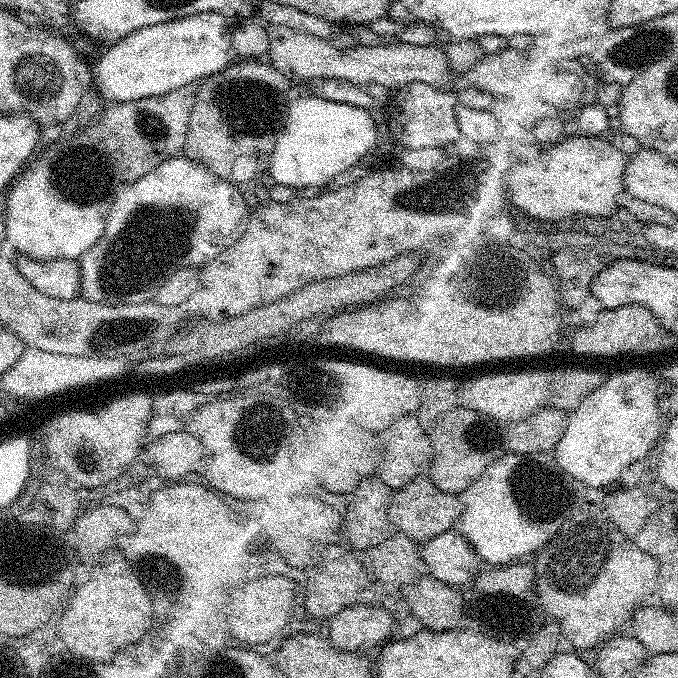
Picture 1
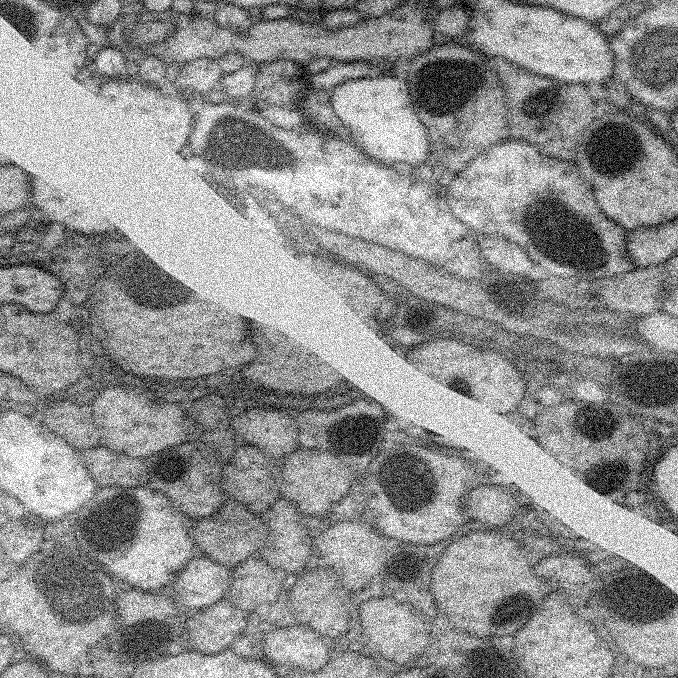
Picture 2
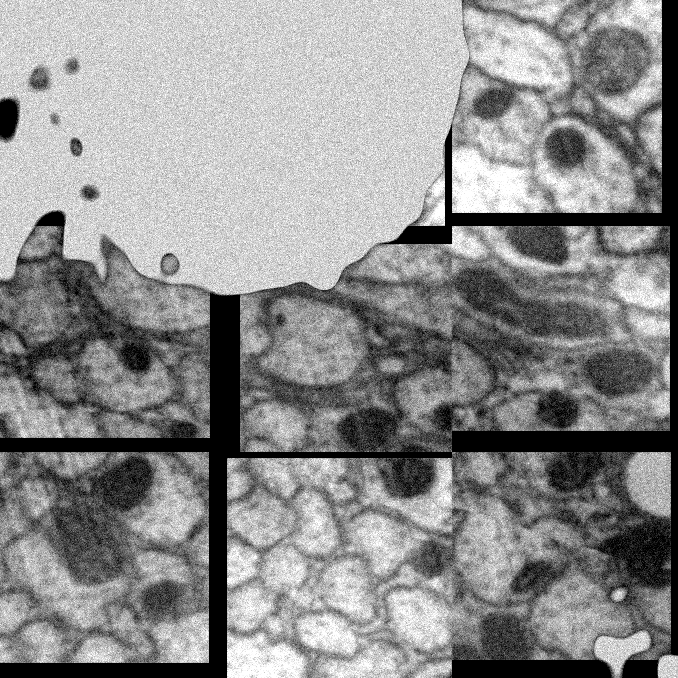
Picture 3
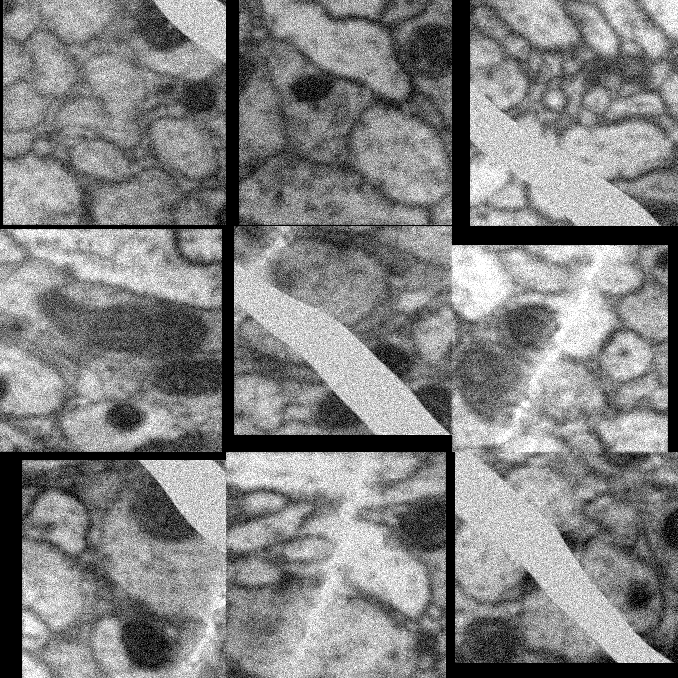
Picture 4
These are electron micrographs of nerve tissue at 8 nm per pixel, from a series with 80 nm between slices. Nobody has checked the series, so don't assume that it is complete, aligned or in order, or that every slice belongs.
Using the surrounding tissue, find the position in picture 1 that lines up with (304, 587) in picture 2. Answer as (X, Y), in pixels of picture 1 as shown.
(352, 562)

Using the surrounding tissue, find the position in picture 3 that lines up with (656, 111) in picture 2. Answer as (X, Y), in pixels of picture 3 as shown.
(611, 114)

